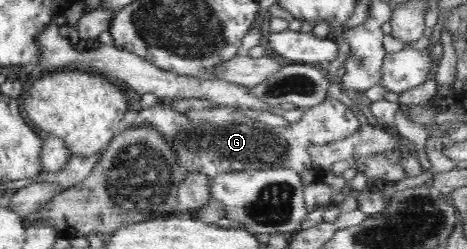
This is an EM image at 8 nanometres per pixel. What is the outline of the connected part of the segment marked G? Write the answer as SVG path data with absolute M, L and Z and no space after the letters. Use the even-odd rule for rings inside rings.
M327 97L321 104L313 106L305 111L302 118L289 126L272 127L260 120L253 120L245 116L241 110L234 110L229 105L216 105L212 108L203 110L177 111L171 107L171 101L160 101L155 106L141 107L141 112L137 118L131 122L134 128L150 128L158 132L169 144L171 151L175 153L177 164L185 175L191 172L200 172L207 178L214 179L215 176L223 172L241 172L249 169L268 169L268 168L294 168L301 173L303 182L309 184L324 174L323 169L317 168L311 159L307 148L310 144L327 144L346 136L353 135L360 127L359 121L355 118L351 110L343 103L335 101L334 98Z

